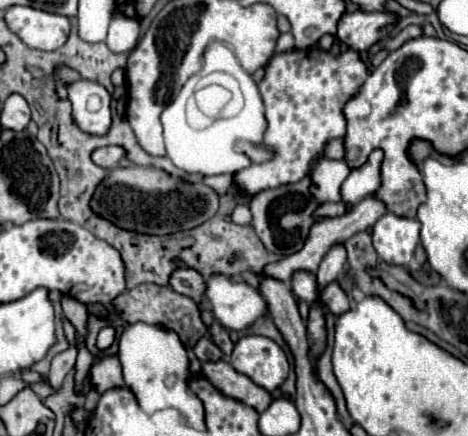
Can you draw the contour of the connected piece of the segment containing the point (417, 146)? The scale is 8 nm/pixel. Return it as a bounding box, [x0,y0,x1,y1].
[410,140,432,164]

